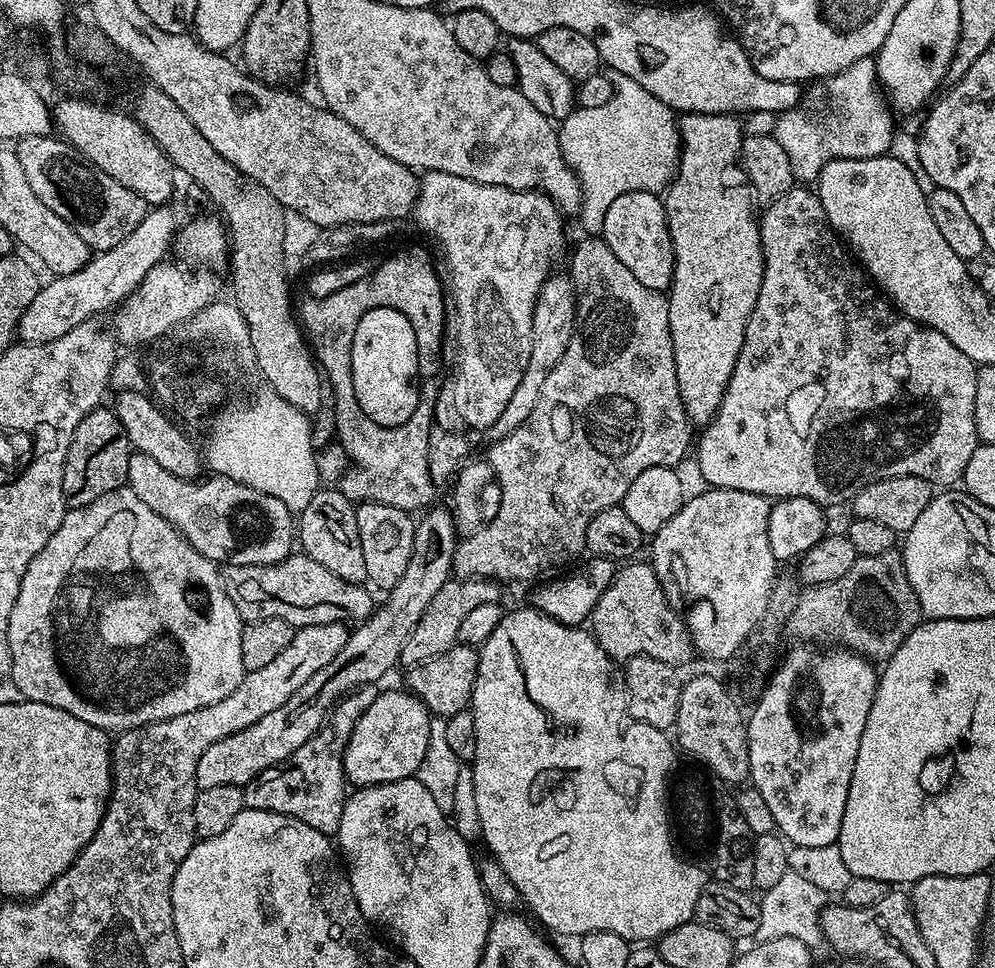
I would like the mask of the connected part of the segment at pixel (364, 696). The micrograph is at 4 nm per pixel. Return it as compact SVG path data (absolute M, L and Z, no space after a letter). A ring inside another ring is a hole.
M364 684L352 689L348 695L341 696L324 725L310 738L310 742L302 742L302 746L298 746L298 750L294 750L290 758L262 770L260 776L255 776L249 784L243 785L244 806L274 814L286 814L290 818L298 818L298 822L306 822L306 826L321 830L339 829L346 799L344 751L350 734L354 734L358 718L362 718L362 714L370 710L370 702L374 702L374 698L378 698L380 694L381 689L377 685Z

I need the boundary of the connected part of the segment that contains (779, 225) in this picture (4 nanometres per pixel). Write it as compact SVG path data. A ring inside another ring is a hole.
M794 186L765 208L768 209L762 212L758 220L764 251L764 273L762 286L758 290L758 302L754 302L754 310L746 322L742 350L738 354L738 362L734 366L728 389L724 391L720 409L701 431L704 433L701 436L699 433L698 443L694 448L696 464L700 467L700 476L705 480L705 485L726 490L746 490L750 494L769 498L810 498L822 506L829 506L828 504L847 505L858 494L858 490L882 478L913 476L922 478L933 486L952 486L955 485L952 484L955 480L956 483L963 481L966 462L970 462L970 454L974 454L978 443L974 418L978 365L966 358L966 354L962 354L962 350L958 350L958 346L954 346L954 342L950 342L946 334L938 334L938 330L911 320L873 287L859 263L850 255L849 249L828 225L826 210L822 210L822 202L811 187Z

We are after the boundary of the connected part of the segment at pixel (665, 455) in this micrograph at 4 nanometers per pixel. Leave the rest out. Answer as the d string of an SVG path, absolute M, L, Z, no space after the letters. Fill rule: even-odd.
M584 238L584 239L588 239L588 240L584 240L584 241L582 241L582 242L581 242L581 244L580 244L580 245L578 245L578 246L577 246L577 248L576 248L576 249L574 249L574 250L573 250L573 252L572 252L572 269L570 269L570 275L571 275L571 277L572 277L572 279L573 279L573 281L574 281L574 283L575 283L575 286L576 286L576 329L575 329L575 330L574 330L574 334L573 334L573 335L572 335L572 337L571 337L571 338L570 338L570 346L566 346L566 354L562 354L562 362L558 362L558 366L554 366L554 370L550 370L550 375L548 375L548 376L547 376L547 378L546 378L546 382L545 382L545 383L544 383L544 385L542 385L542 394L541 394L541 396L539 396L539 398L538 398L538 406L534 406L534 410L530 410L530 418L526 418L526 422L522 422L522 426L518 426L518 427L517 427L517 428L516 428L516 429L515 429L515 430L514 430L514 431L512 431L512 432L511 432L511 433L510 433L510 434L506 434L506 435L505 435L505 436L502 436L502 437L499 437L499 438L496 438L496 439L493 439L493 440L492 440L492 441L491 441L491 442L492 442L492 443L493 443L493 444L492 444L492 445L490 445L490 446L489 446L489 448L488 448L488 453L486 453L486 459L487 459L487 461L488 461L488 463L489 463L489 464L491 464L491 465L492 465L492 467L493 467L493 469L494 469L494 476L495 476L495 479L496 479L496 480L497 480L497 481L498 481L498 484L499 484L499 480L500 480L500 488L501 488L501 492L500 492L500 505L498 505L498 506L497 506L497 508L496 508L496 513L494 513L494 514L493 514L493 516L490 516L490 519L489 519L489 520L488 520L488 521L487 521L487 523L485 523L485 524L484 524L484 525L483 525L483 526L481 526L481 528L479 528L479 530L478 530L478 531L476 531L476 533L474 533L474 534L473 534L473 535L472 535L472 536L466 536L466 537L463 537L463 539L461 539L461 540L460 540L460 541L459 541L459 543L457 543L457 546L456 546L456 553L455 553L455 554L454 554L454 562L453 562L453 563L452 563L452 571L453 571L453 573L455 573L455 575L456 575L456 576L457 576L457 577L460 577L460 578L463 578L463 579L465 579L465 580L495 580L495 581L497 581L497 582L505 582L505 581L504 581L504 580L532 580L532 579L533 579L533 580L532 580L532 581L535 581L535 580L536 580L536 579L537 579L537 578L540 578L540 577L543 577L543 576L544 576L544 575L545 575L545 574L548 574L548 573L544 573L544 574L543 574L543 572L548 572L548 571L550 571L550 570L551 570L551 568L560 568L560 567L562 567L562 566L563 566L563 564L568 564L568 563L570 563L570 562L571 562L571 560L572 560L572 559L574 559L574 558L575 558L575 556L576 556L576 555L578 555L578 554L579 554L579 552L581 552L581 553L583 553L583 552L584 552L584 551L585 551L585 547L584 547L584 543L585 543L585 542L586 542L586 526L590 526L590 518L594 518L594 514L602 514L602 510L606 510L606 509L607 509L607 508L614 508L614 507L617 507L617 506L620 506L620 505L623 505L623 502L624 502L624 495L625 495L625 494L626 494L626 490L630 490L630 485L631 485L631 484L633 484L633 482L634 482L634 478L638 478L638 474L642 474L642 470L650 470L650 469L651 469L651 468L653 468L653 467L654 467L654 466L666 466L666 467L667 467L667 468L676 468L676 467L677 467L677 465L679 465L679 463L678 463L678 462L679 462L679 460L680 460L680 459L682 459L682 458L683 458L683 456L684 456L684 455L686 455L686 454L687 454L687 452L688 452L688 455L689 455L689 452L690 452L690 445L691 445L691 444L692 444L692 443L693 443L693 440L694 440L694 432L693 432L693 436L692 436L692 431L694 431L694 425L693 425L693 423L692 423L692 421L691 421L691 420L689 420L689 419L688 419L688 412L687 412L687 410L685 410L685 409L684 409L684 407L683 407L683 406L682 406L682 398L681 398L681 397L680 397L680 391L679 391L679 390L678 390L678 374L677 374L677 373L676 373L676 371L675 371L675 370L674 370L674 346L673 346L673 345L672 345L672 335L671 335L671 334L670 334L670 318L669 318L669 317L668 317L668 297L667 297L667 295L665 295L665 293L663 293L663 292L655 292L655 291L654 291L654 290L650 290L650 286L642 286L642 282L638 282L638 278L634 278L634 274L630 274L630 270L629 270L629 268L627 268L627 267L626 267L626 265L624 265L624 263L622 263L622 262L621 262L621 261L620 261L620 260L619 260L619 259L618 259L618 258L617 258L617 256L615 256L615 255L614 255L614 250L610 250L610 246L609 246L609 245L608 245L608 243L606 243L606 242L605 242L605 240L604 240L604 239L602 239L602 238Z

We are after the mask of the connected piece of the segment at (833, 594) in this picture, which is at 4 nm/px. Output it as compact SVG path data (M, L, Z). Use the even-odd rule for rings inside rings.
M893 550L886 554L857 556L854 566L850 566L850 570L842 574L842 578L805 587L796 597L796 605L788 618L786 632L797 636L800 639L797 641L800 642L815 642L820 646L843 646L847 651L865 656L867 660L887 662L894 650L898 650L898 646L906 642L910 630L914 630L921 620L920 603L906 578L904 557L899 551Z

